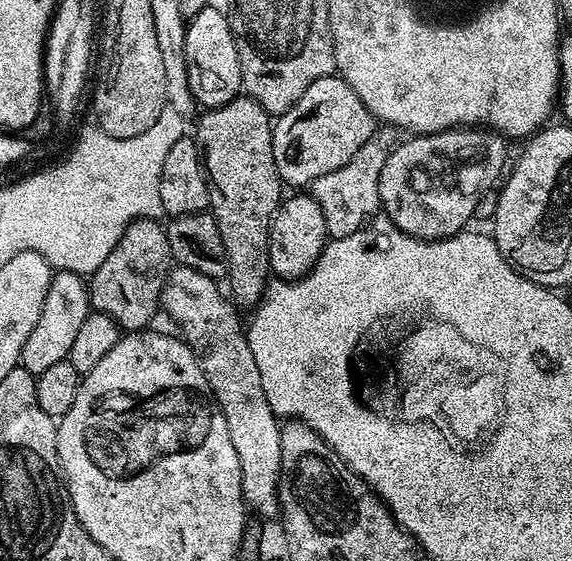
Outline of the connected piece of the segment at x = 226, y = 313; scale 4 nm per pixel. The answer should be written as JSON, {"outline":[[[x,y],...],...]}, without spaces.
{"outline":[[[176,265],[167,275],[167,283],[163,286],[159,297],[161,310],[179,325],[178,333],[188,348],[195,353],[195,359],[199,362],[201,372],[211,386],[211,395],[215,397],[215,403],[225,416],[225,424],[229,424],[229,440],[233,440],[233,448],[237,448],[237,456],[241,464],[241,488],[244,503],[254,513],[256,510],[263,518],[278,519],[280,517],[281,442],[279,432],[281,426],[274,412],[269,408],[269,400],[265,400],[265,388],[261,388],[261,372],[257,372],[257,364],[253,360],[253,352],[249,348],[246,333],[241,332],[241,322],[239,326],[234,312],[231,311],[232,303],[224,291],[224,295],[219,291],[219,285],[216,279],[205,276],[193,268]]]}

